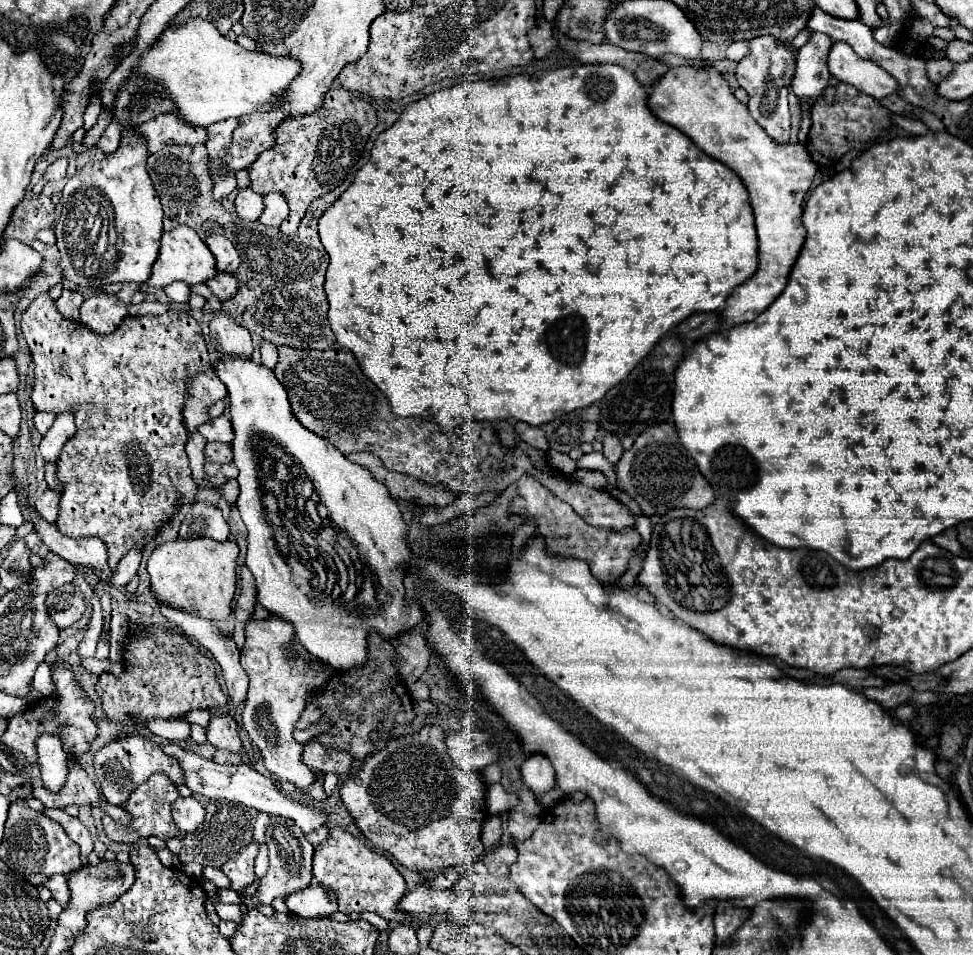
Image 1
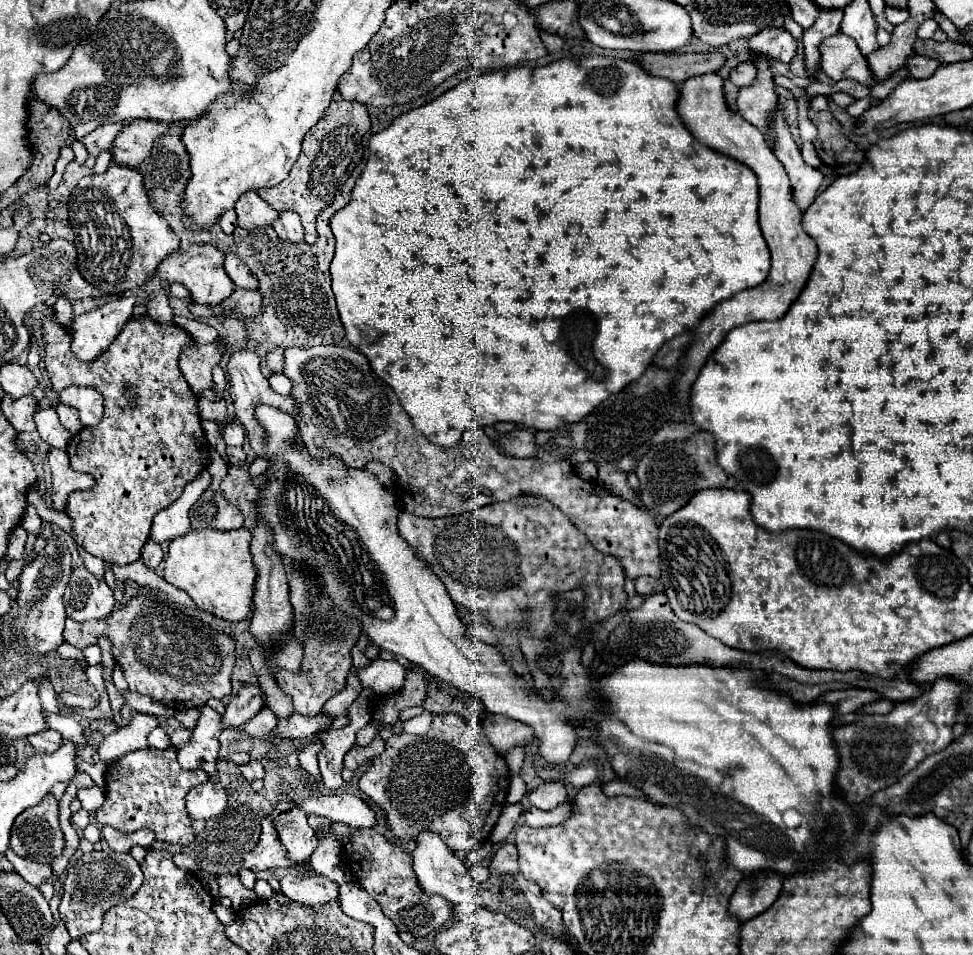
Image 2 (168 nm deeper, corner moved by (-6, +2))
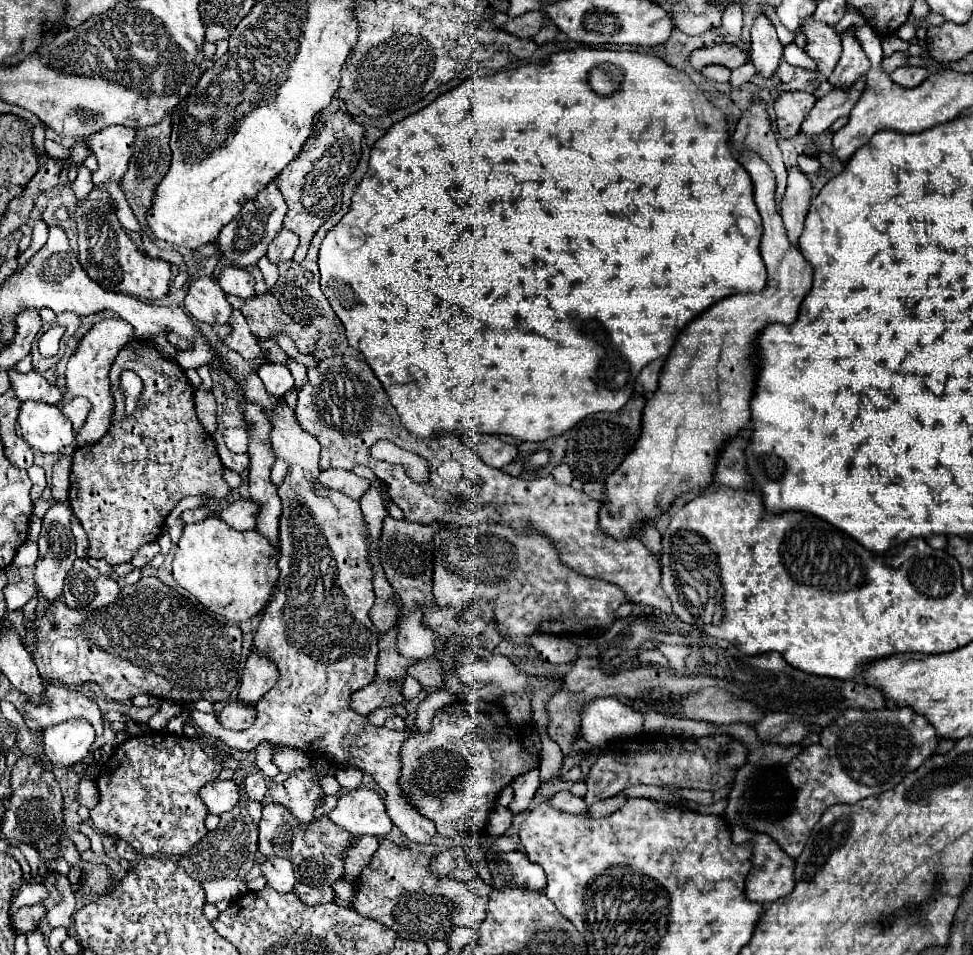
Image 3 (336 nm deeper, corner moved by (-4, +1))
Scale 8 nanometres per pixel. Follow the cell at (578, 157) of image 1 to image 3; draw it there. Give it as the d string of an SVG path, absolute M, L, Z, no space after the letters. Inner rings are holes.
M577 47L573 51L561 51L553 53L547 61L543 63L527 63L517 69L507 69L499 71L495 75L485 75L485 77L471 77L463 81L459 87L443 93L437 97L431 105L425 109L405 117L397 125L393 125L371 149L371 159L369 159L369 171L359 183L353 199L351 199L351 209L349 213L325 235L321 247L319 247L319 271L321 271L321 291L331 303L333 311L341 319L345 333L347 333L347 343L357 349L365 363L373 369L377 379L381 381L385 393L389 395L391 405L397 409L401 415L403 425L417 437L433 437L437 431L443 433L463 433L463 431L475 431L481 435L511 435L519 441L545 441L555 435L563 435L567 429L577 425L583 417L601 413L601 411L619 411L627 399L631 399L633 389L635 389L635 379L639 377L641 369L655 361L655 359L665 359L667 353L673 347L673 341L677 335L685 329L689 321L693 321L699 313L703 313L707 307L713 303L721 301L723 297L735 295L735 293L755 293L765 287L767 281L767 271L759 255L759 244L762 236L762 222L755 201L753 201L753 183L743 169L743 165L731 155L729 151L729 127L727 127L727 117L707 101L707 97L699 91L699 87L689 79L687 73L667 65L663 59L647 53L637 53L637 51L607 51L607 49L591 49L591 47ZM591 69L603 69L607 77L613 83L613 93L611 95L597 95L591 85L587 83L589 71Z

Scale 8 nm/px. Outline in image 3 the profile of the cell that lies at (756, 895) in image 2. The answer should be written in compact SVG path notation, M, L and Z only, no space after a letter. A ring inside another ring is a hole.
M753 835L755 857L747 877L747 897L755 903L773 903L793 891L795 859L783 853L767 835Z

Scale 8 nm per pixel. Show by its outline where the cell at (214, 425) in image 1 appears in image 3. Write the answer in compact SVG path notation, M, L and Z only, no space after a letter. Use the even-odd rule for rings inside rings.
M225 429L223 433L225 445L233 453L245 453L247 451L247 431L245 429Z

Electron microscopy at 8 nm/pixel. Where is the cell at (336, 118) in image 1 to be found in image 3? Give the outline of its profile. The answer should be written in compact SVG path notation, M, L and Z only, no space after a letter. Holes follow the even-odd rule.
M331 113L325 115L327 121L319 123L319 135L315 139L307 139L303 145L303 151L297 159L293 159L278 175L278 187L285 203L289 207L283 227L299 235L299 247L293 255L293 261L301 263L307 255L309 243L315 235L315 231L345 205L343 187L351 179L357 161L361 159L361 137L363 127L357 125L351 117L343 113ZM313 163L313 167L311 167ZM325 193L325 197L321 197ZM329 197L329 199L327 199Z

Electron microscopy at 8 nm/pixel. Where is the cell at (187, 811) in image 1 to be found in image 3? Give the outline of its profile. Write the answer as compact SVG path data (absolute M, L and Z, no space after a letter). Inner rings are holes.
M217 779L201 787L201 799L209 807L209 813L223 815L239 801L239 787L233 781Z

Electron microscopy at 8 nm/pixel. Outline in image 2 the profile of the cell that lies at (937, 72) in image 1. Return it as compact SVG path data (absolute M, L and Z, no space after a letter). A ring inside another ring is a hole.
M913 56L907 60L907 68L911 72L911 78L929 78L939 66L941 66L939 60L927 58L927 56Z

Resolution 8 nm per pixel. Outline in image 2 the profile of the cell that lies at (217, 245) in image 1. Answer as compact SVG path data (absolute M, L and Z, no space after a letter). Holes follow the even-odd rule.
M227 252L227 256L225 256L225 272L239 288L251 288L251 290L257 288L257 276L233 252Z

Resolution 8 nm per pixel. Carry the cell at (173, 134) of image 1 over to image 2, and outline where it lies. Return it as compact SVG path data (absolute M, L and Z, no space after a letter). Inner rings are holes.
M133 120L125 130L115 138L113 158L119 164L137 168L151 152L155 142L169 132L167 122L157 120Z

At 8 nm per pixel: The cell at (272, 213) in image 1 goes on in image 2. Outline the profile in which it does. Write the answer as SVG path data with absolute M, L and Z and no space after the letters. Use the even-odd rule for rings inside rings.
M279 212L279 218L273 222L273 230L283 240L291 240L291 242L303 240L303 226L295 212Z

